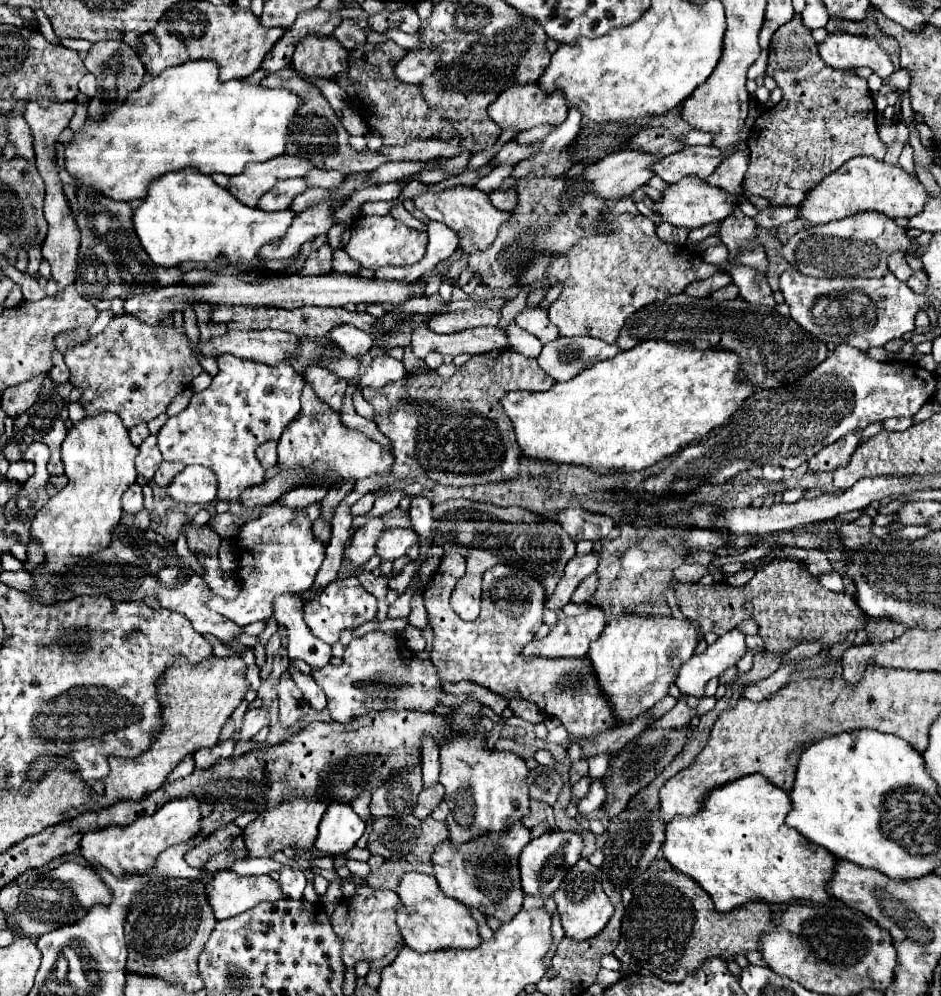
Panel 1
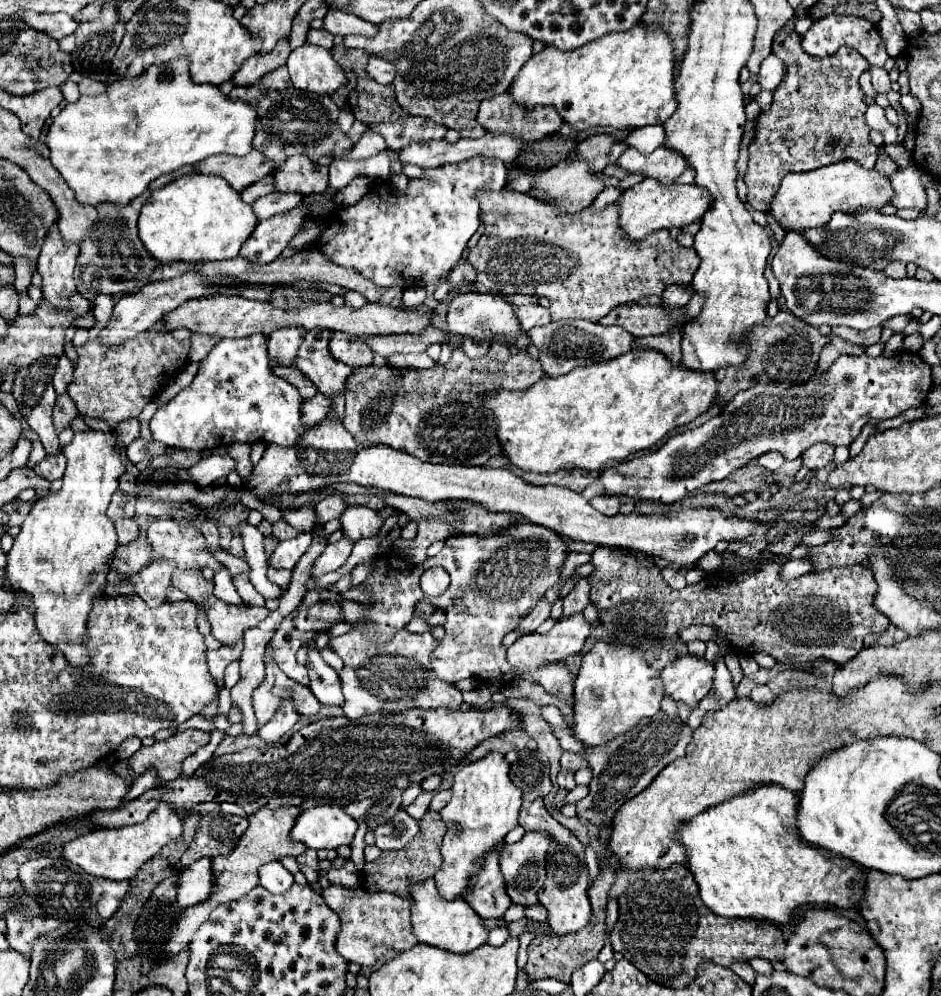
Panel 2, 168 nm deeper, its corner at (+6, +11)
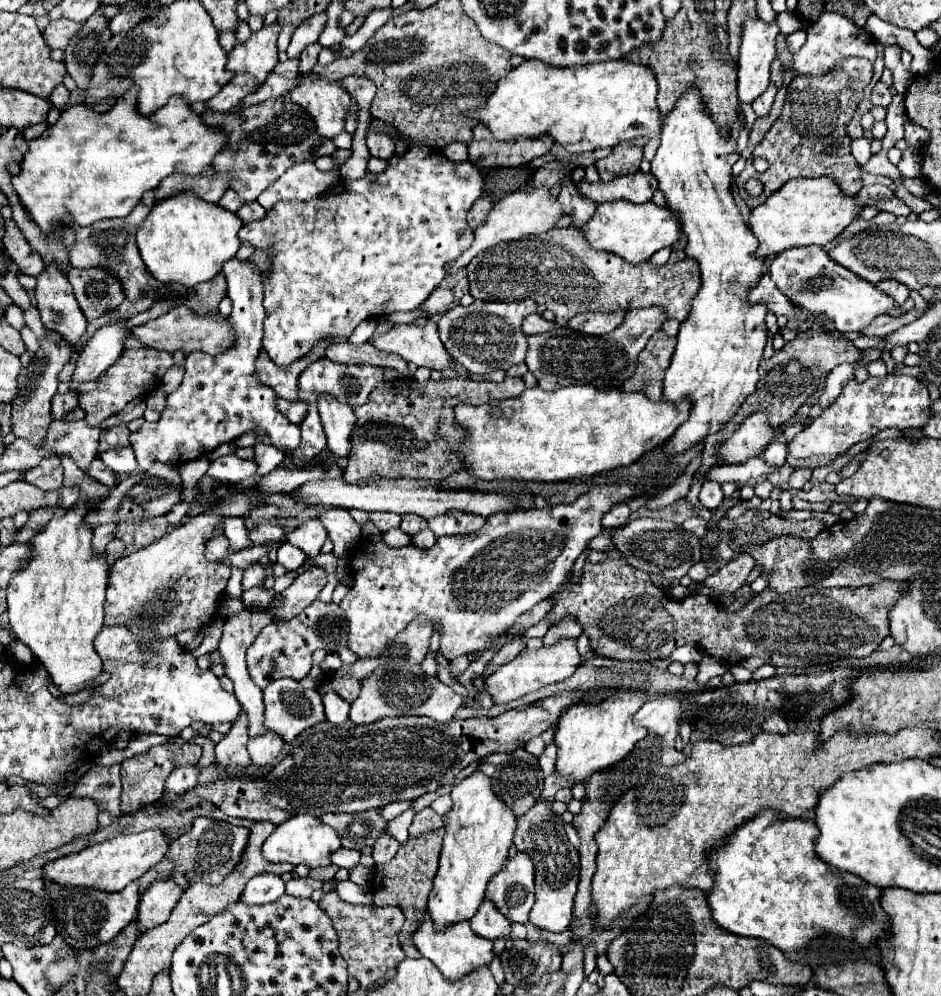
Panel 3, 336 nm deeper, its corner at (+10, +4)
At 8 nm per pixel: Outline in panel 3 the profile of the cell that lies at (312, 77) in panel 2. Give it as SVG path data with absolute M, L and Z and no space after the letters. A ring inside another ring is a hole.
M300 74L302 84L290 92L292 102L300 104L314 120L322 138L336 138L344 130L350 96L336 84L312 74Z

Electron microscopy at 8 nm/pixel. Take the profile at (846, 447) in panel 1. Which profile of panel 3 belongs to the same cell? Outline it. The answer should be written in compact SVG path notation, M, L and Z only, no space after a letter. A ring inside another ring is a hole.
M796 468L792 472L790 480L788 480L788 488L790 490L802 490L802 486L810 480L810 476L812 476L812 470L808 470L808 468Z

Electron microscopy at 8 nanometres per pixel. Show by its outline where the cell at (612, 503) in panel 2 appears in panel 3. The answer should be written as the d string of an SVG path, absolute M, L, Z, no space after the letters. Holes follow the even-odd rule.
M618 504L618 506L612 506L612 510L608 510L602 518L602 526L604 528L620 528L628 522L630 518L630 506L628 504Z

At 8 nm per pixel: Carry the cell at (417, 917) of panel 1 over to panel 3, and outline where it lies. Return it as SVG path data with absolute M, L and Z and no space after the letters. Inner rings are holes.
M426 916L412 940L414 940L416 948L420 950L420 954L424 958L430 958L430 962L436 964L436 968L450 980L458 980L458 978L466 976L466 974L478 970L480 966L488 966L492 962L492 958L494 958L494 944L490 940L486 940L486 938L476 936L470 930L468 922L458 922L458 924L450 926L446 932L436 932L430 916Z

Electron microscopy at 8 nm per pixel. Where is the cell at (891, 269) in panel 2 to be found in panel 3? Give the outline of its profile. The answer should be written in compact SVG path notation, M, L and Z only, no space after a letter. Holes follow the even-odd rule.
M884 280L884 282L878 284L878 288L884 294L888 294L890 298L894 298L894 302L898 302L898 306L902 306L908 300L908 296L910 296L910 290L904 284L896 282L896 280Z

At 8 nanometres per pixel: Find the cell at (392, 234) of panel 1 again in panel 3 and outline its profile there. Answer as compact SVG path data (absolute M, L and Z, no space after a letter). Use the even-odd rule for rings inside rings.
M410 146L402 156L392 156L388 160L388 168L380 174L372 174L366 172L364 178L360 180L350 180L350 178L340 178L338 182L342 184L342 190L338 194L328 194L328 190L324 194L320 194L320 198L310 198L308 202L296 202L296 200L284 200L278 202L272 210L268 210L268 214L258 220L258 222L250 222L244 224L240 228L240 242L250 242L256 250L264 250L272 256L270 262L270 276L264 278L264 310L266 310L266 318L264 318L264 338L262 338L262 348L268 352L270 360L278 366L290 366L292 362L296 362L298 358L306 356L312 346L328 336L338 336L338 338L348 338L352 334L352 330L368 318L376 318L376 316L386 316L392 312L408 312L408 310L416 310L428 296L432 290L438 288L438 284L444 280L446 270L444 264L452 258L458 258L472 242L472 228L466 224L466 212L472 208L474 200L478 200L484 192L484 178L480 174L480 170L470 164L470 162L460 162L454 164L450 162L442 152L434 152L432 148L426 146Z

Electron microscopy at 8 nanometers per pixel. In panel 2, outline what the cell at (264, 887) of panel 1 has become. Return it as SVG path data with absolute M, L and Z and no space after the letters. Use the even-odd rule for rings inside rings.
M198 859L182 871L178 879L178 905L194 907L200 901L208 899L216 885L216 877L212 871L212 859Z

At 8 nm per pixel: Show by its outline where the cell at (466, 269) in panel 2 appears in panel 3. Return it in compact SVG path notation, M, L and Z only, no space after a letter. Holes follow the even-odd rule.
M436 288L436 290L426 298L426 302L420 306L420 312L426 314L426 316L428 316L428 314L430 314L430 316L434 316L434 314L444 314L444 312L450 310L452 302L454 302L454 294L452 294L450 288Z

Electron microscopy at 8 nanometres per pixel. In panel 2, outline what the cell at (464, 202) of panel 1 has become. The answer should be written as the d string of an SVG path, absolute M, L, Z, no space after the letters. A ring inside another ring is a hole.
M502 189L498 193L478 191L476 199L480 203L484 225L482 241L478 241L478 245L468 253L468 261L478 273L476 281L484 291L548 297L553 322L561 319L590 319L592 323L598 323L604 315L608 315L608 311L622 303L632 303L648 295L660 297L662 291L674 283L688 285L700 265L696 251L686 247L682 247L680 251L680 243L674 241L666 229L654 231L652 235L648 235L648 239L628 239L628 235L620 231L620 209L616 203L610 203L602 211L586 207L576 215L556 215L552 207L544 207L544 203L536 203L536 199L532 199L530 195L510 189Z

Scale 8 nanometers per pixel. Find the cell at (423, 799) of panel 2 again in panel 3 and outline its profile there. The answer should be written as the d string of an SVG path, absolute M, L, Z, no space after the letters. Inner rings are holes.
M424 808L422 812L418 812L414 816L414 822L408 828L408 832L410 832L410 838L416 838L420 834L426 834L426 832L432 832L438 828L442 828L442 818L432 808Z

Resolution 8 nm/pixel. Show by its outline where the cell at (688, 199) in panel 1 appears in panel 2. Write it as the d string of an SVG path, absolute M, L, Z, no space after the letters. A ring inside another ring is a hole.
M644 179L642 183L626 189L616 203L620 205L620 227L628 233L630 239L644 239L656 229L670 229L672 225L682 229L694 221L700 221L704 211L712 207L712 195L696 185L660 183L658 179Z

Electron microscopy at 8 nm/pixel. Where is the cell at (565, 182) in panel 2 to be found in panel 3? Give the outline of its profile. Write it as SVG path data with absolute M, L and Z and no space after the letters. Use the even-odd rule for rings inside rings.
M532 188L532 190L518 190L518 192L512 192L508 194L506 198L500 198L494 202L494 208L488 212L486 220L474 228L474 242L470 244L468 250L464 250L464 254L460 254L460 258L448 262L448 274L456 274L458 270L466 268L468 262L492 248L494 244L498 242L508 242L508 240L518 240L518 238L524 238L524 236L532 236L532 234L542 234L542 232L548 232L554 228L558 216L562 214L562 208L558 204L556 198L552 198L550 190L548 188Z

